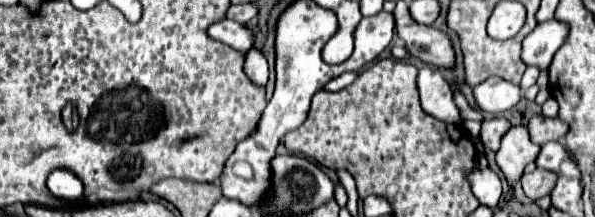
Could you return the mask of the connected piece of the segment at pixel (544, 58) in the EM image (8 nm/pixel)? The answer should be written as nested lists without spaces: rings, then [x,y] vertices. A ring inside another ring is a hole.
[[[550,19],[546,23],[536,25],[532,33],[528,33],[522,41],[522,59],[528,67],[540,67],[546,69],[558,51],[558,47],[564,43],[568,35],[568,25],[560,23],[556,19]]]

